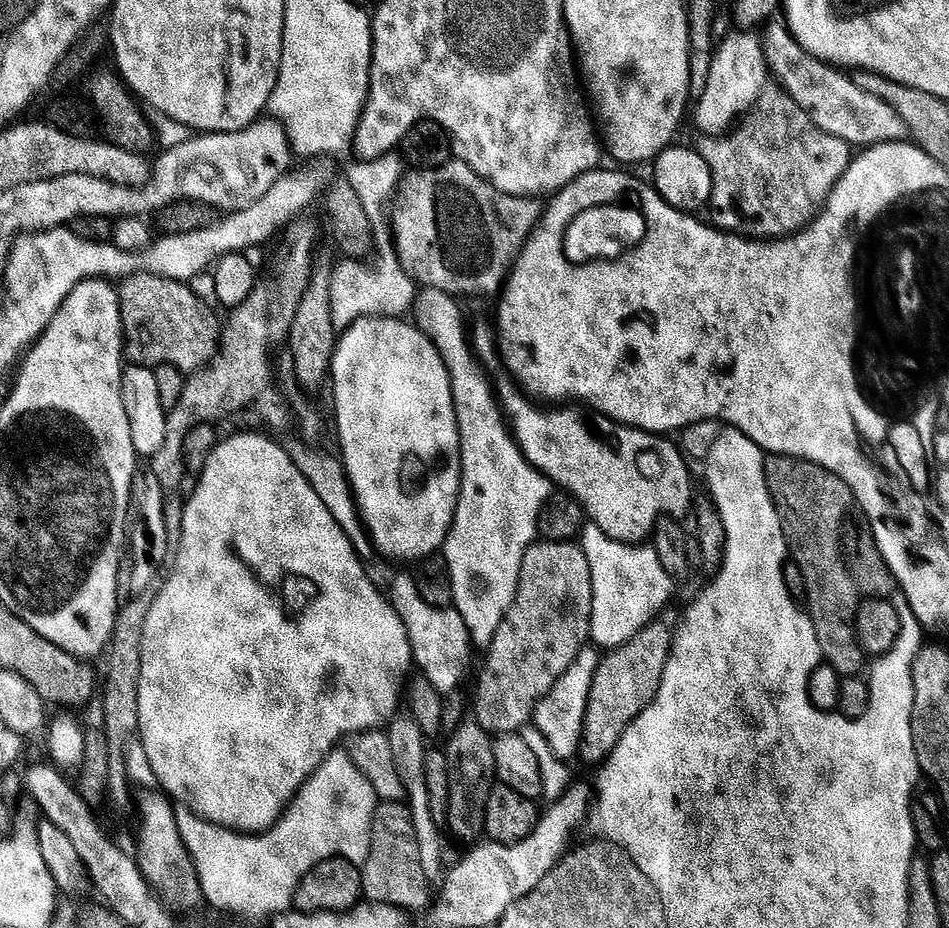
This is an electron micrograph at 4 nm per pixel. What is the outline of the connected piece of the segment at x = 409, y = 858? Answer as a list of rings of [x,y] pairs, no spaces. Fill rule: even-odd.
[[[385,802],[379,803],[372,818],[371,849],[367,862],[362,866],[363,897],[374,904],[393,905],[395,908],[406,909],[409,912],[424,909],[430,902],[432,883],[420,864],[420,847],[418,836],[414,828],[413,816],[407,803]]]

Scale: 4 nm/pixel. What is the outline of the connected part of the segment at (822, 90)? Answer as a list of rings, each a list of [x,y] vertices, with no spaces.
[[[774,29],[771,40],[767,39],[764,45],[766,60],[775,73],[777,70],[782,75],[783,89],[796,104],[800,102],[800,98],[808,100],[821,98],[826,99],[829,106],[817,106],[818,108],[844,108],[852,116],[856,116],[858,140],[852,144],[853,147],[872,147],[875,144],[905,141],[909,137],[908,128],[903,118],[896,112],[898,110],[895,105],[881,95],[876,96],[858,86],[846,76],[848,74],[845,71],[807,52],[787,29]]]

